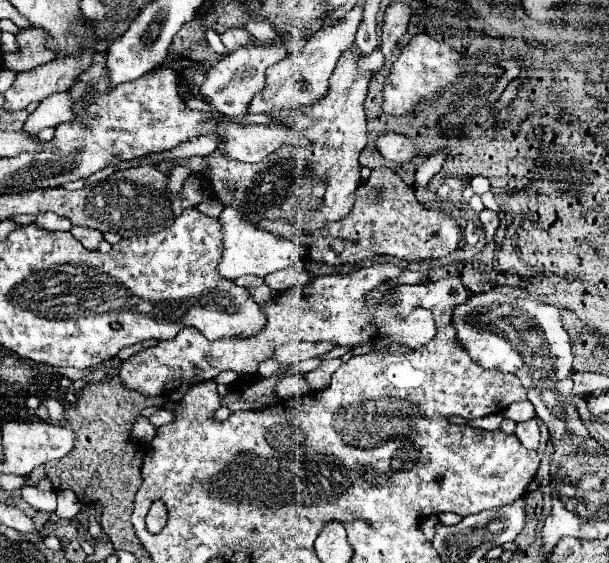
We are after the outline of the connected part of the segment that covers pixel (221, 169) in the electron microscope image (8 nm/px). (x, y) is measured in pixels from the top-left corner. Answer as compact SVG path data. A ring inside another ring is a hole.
M355 46L343 52L329 80L329 92L327 96L323 96L323 100L317 100L315 104L299 110L287 108L287 112L271 112L273 122L287 128L289 124L281 122L281 118L287 118L293 112L307 114L309 118L319 120L315 138L307 148L293 148L291 144L283 144L283 148L277 148L271 156L267 156L267 160L261 160L257 164L231 160L223 154L223 144L219 144L215 152L205 156L207 170L203 178L209 184L211 196L221 200L225 206L235 208L251 224L259 224L259 220L265 218L287 220L291 224L301 224L301 228L309 232L311 228L325 228L329 222L339 222L343 216L347 216L347 212L355 204L355 190L361 182L361 164L357 158L367 144L363 100L367 96L369 76L357 72L359 56L361 54L355 50ZM229 182L233 182L235 188L229 188ZM317 184L327 186L323 204L317 210L299 208L301 202L313 200L313 188Z

